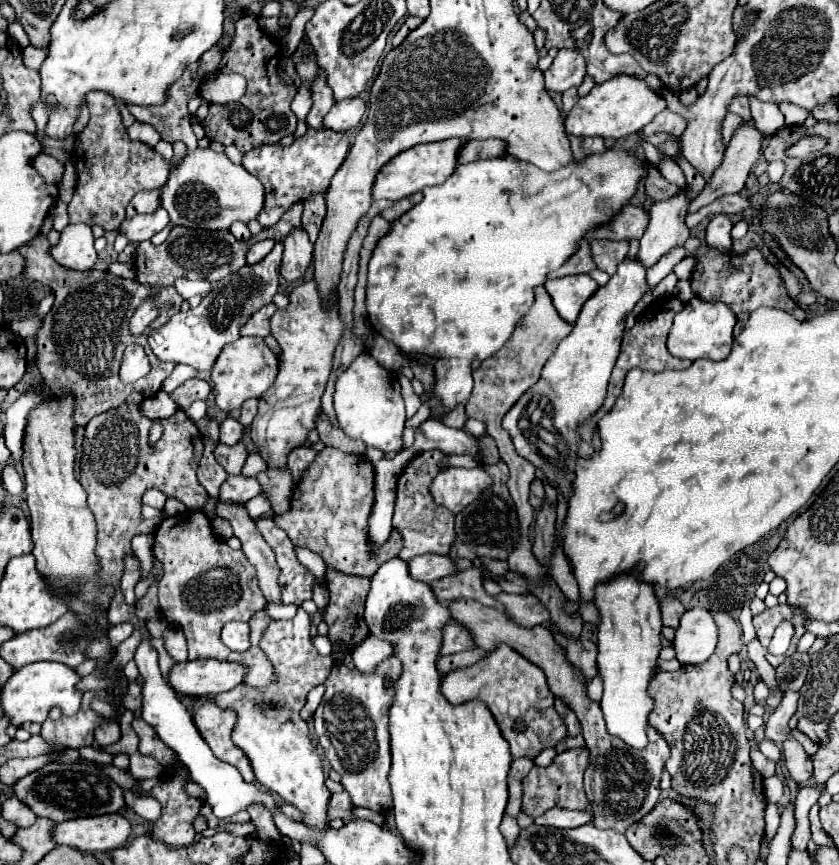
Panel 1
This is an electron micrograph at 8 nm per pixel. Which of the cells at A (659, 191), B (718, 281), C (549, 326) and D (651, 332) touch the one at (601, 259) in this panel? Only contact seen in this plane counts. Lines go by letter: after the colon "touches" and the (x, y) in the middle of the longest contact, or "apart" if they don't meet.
A: apart
B: apart
C: apart
D: apart

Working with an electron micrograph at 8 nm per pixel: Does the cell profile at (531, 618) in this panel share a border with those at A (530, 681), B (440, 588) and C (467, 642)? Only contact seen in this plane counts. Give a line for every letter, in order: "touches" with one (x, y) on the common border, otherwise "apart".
A: apart
B: touches (499, 602)
C: apart

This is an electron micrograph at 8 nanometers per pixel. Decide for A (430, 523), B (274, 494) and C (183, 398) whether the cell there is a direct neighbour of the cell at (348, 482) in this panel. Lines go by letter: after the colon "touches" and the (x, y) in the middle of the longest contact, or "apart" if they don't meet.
A: touches (402, 537)
B: touches (289, 502)
C: apart

